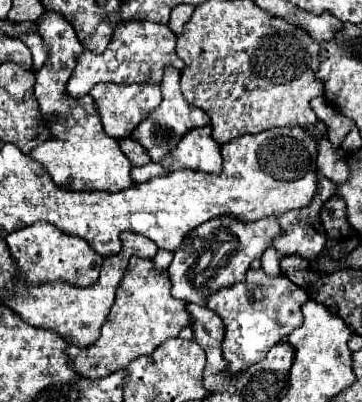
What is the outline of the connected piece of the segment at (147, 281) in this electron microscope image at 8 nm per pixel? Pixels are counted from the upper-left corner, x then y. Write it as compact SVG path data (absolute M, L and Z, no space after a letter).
M132 257L126 271L128 275L124 275L116 291L116 301L100 329L100 337L90 347L78 347L76 343L66 341L70 367L82 377L102 379L114 371L126 369L126 363L136 357L150 355L150 351L154 351L160 343L170 337L178 337L180 329L192 323L186 303L170 295L170 279L166 279L166 273L158 273L154 269L152 259Z

